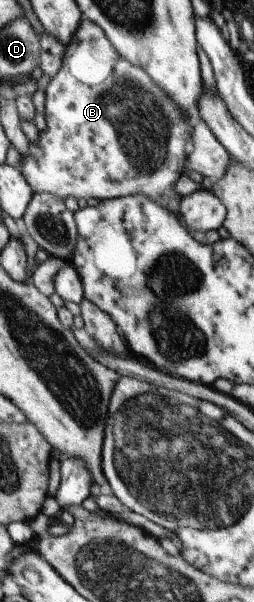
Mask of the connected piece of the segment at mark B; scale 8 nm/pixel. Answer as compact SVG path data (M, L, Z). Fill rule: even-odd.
M82 18L82 22L80 22L80 26L78 26L78 30L76 30L72 40L70 40L67 46L65 57L63 58L64 62L62 63L60 70L58 70L56 76L53 76L48 86L46 86L44 115L47 128L44 131L38 132L38 140L28 142L28 152L26 152L26 154L22 154L20 159L20 172L28 181L32 192L50 193L62 200L66 200L67 198L73 198L77 201L84 199L86 202L92 198L102 202L103 200L132 196L133 194L142 194L142 196L152 198L154 202L162 204L162 206L170 210L170 212L174 212L174 214L176 214L176 218L180 221L180 224L190 232L190 236L192 236L194 240L198 240L199 243L205 245L211 245L220 241L222 238L216 230L206 232L190 230L190 228L188 228L188 226L186 226L182 221L180 210L178 210L182 196L176 192L174 184L178 182L180 175L184 172L187 162L189 161L188 155L191 149L192 132L191 118L188 118L188 120L184 118L184 112L176 106L176 102L172 102L172 100L168 98L168 94L166 94L166 92L162 92L162 90L152 82L152 78L148 76L148 72L146 72L144 68L136 66L136 64L130 64L124 56L120 56L120 54L116 52L116 48L112 46L112 42L108 40L108 36L104 34L102 28L100 28L98 24L94 24L92 20Z

